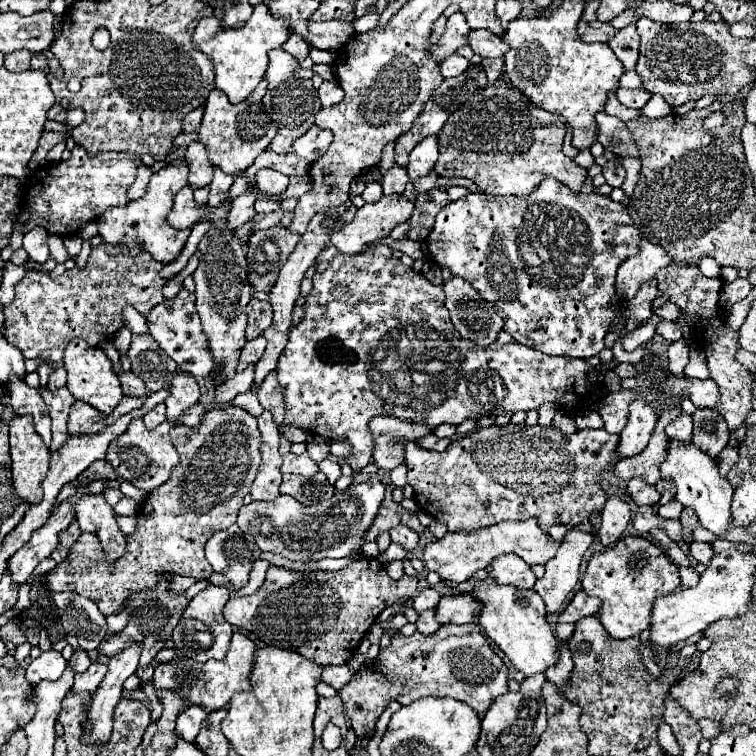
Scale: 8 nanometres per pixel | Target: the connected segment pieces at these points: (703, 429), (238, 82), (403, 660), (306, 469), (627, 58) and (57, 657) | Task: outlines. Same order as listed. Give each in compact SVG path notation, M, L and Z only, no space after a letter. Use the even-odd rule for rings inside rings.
M696 408L692 414L692 444L716 458L728 444L730 430L716 408Z
M264 2L252 6L250 20L240 28L224 28L218 18L202 18L194 30L194 44L214 60L216 68L216 88L226 94L232 104L244 102L268 70L268 52L280 48L290 34L286 20L276 20Z
M444 624L438 632L424 636L420 632L412 636L394 634L388 648L380 648L376 660L362 668L362 672L354 674L352 680L338 692L346 714L352 722L352 728L358 738L372 736L376 732L376 720L388 708L390 702L412 704L418 698L434 696L434 698L456 698L466 702L482 716L490 708L490 704L508 692L508 668L502 658L492 650L486 636L482 634L478 624ZM472 650L478 652L480 664L472 664Z
M288 452L284 456L284 464L282 464L282 472L290 472L290 474L300 474L300 476L314 476L318 472L318 464L308 456L308 452L294 456L292 452Z
M630 24L622 30L616 32L616 36L608 42L608 46L614 50L616 58L624 64L626 70L634 70L636 60L638 60L638 48L640 48L640 38L636 32L636 26Z
M50 650L50 652L42 652L36 660L30 662L30 666L26 668L26 676L28 682L32 686L36 686L42 680L58 680L66 670L66 660L60 652Z

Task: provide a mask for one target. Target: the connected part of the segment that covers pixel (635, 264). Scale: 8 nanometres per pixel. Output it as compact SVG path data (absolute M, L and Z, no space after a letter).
M646 238L640 240L638 248L640 252L634 256L628 256L620 264L616 274L616 290L618 290L618 296L624 300L634 298L642 282L652 280L660 268L672 262L672 258L662 246L656 246Z

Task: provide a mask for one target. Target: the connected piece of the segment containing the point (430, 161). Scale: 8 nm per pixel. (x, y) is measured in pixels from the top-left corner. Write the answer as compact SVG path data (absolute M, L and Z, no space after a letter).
M428 136L426 140L422 140L414 152L410 154L410 162L408 162L408 176L412 180L428 176L438 160L438 146L436 146L436 136Z

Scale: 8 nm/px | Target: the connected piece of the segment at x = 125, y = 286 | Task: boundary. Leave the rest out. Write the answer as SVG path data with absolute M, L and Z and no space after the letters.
M100 244L98 248L92 250L86 268L74 266L72 270L66 270L58 278L50 278L48 272L26 272L26 276L16 284L14 300L8 306L4 306L6 322L2 334L12 346L16 346L22 352L24 358L42 356L44 360L60 362L62 352L72 338L82 338L90 346L98 346L104 340L110 340L124 326L122 310L126 306L134 306L140 314L146 316L148 308L160 304L160 300L164 300L162 288L166 284L166 280L160 278L162 268L164 264L156 264L156 260L148 256L148 252L144 252L144 256L128 256L126 252L120 256L108 256L104 244Z

